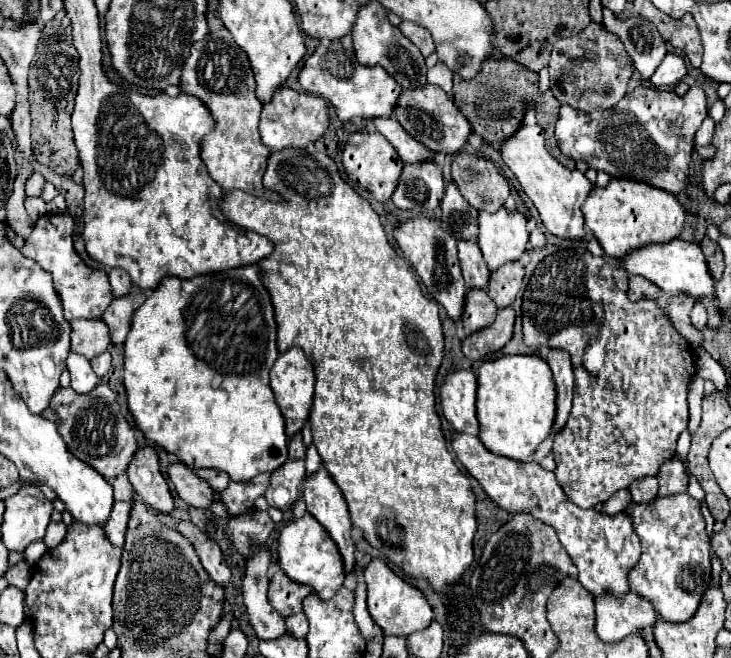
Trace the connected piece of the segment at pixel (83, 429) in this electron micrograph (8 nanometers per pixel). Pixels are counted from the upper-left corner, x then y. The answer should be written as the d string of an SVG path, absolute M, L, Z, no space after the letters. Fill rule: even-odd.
M99 383L95 393L91 395L77 395L71 387L57 389L43 417L57 423L61 437L77 459L85 461L107 479L117 477L121 471L125 471L133 453L137 451L133 427L121 415L115 391L105 383Z

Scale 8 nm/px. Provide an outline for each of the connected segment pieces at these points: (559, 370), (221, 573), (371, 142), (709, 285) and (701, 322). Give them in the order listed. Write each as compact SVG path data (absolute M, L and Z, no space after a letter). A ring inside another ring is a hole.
M551 349L547 363L553 371L553 379L557 385L557 411L555 411L555 433L565 427L567 417L571 413L571 399L573 399L573 367L567 353L559 349Z
M179 521L177 531L191 541L191 545L195 547L205 571L215 581L215 585L227 587L227 583L231 579L231 569L227 567L219 545L215 541L211 541L209 537L205 537L191 521Z
M355 131L349 135L345 151L343 151L343 167L351 183L355 183L359 189L369 191L377 201L385 203L391 199L397 179L403 169L403 161L399 159L397 151L391 147L387 139L383 139L381 133L377 131Z
M671 239L671 243L659 243L659 245L647 245L643 249L635 249L627 259L619 259L619 265L629 275L641 275L655 283L659 289L663 289L667 295L691 295L695 299L699 297L715 297L715 281L709 275L703 251L699 243L689 243L681 239Z
M699 301L695 303L695 307L693 307L693 311L691 311L691 323L693 323L695 329L705 329L707 311L705 311L705 307L703 307Z

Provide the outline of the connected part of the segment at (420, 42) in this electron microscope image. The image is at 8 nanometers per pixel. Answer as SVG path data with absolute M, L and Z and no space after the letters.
M403 21L403 23L399 25L399 29L401 29L401 33L403 33L407 39L411 39L411 43L415 43L415 45L419 47L419 51L421 51L423 57L429 57L429 55L435 51L433 39L431 39L431 35L429 35L427 29L423 29L423 27L419 27L419 25L411 23L411 21Z

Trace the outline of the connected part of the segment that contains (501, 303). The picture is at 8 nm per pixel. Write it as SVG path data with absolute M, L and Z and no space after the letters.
M519 261L505 263L503 267L491 271L487 295L497 303L497 307L507 307L515 301L523 277L525 277L525 267Z

